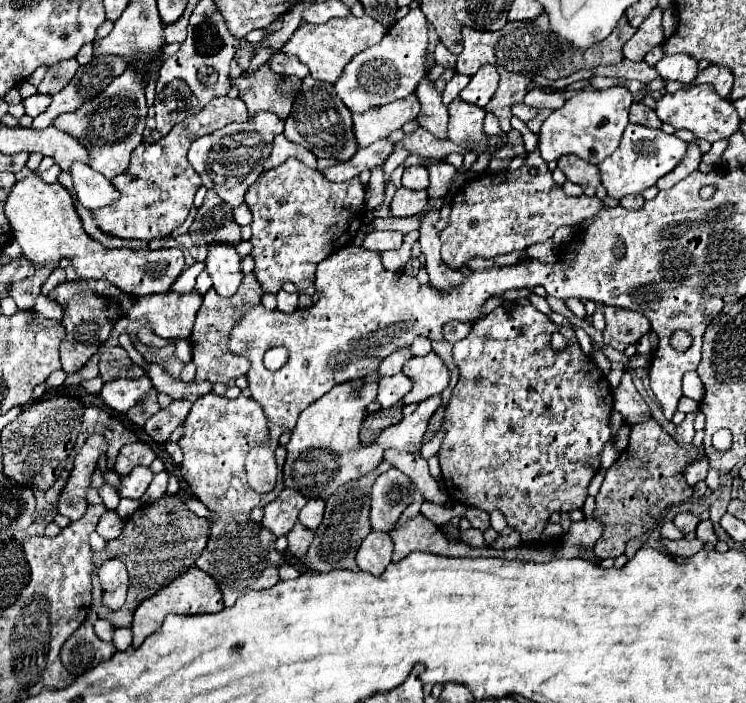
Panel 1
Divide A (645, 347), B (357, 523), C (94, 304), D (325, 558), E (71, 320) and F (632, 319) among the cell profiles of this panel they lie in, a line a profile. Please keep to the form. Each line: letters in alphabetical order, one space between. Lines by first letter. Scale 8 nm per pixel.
A
B D
C E
F

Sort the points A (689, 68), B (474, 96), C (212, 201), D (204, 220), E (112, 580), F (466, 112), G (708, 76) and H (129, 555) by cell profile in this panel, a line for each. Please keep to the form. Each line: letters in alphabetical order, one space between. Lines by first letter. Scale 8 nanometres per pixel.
A
B
C D
E
F
G
H

